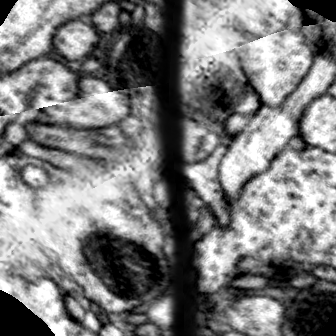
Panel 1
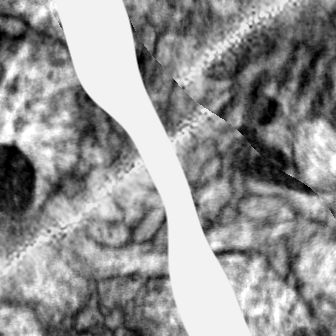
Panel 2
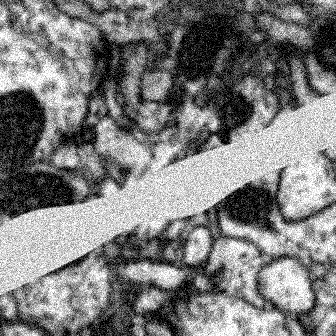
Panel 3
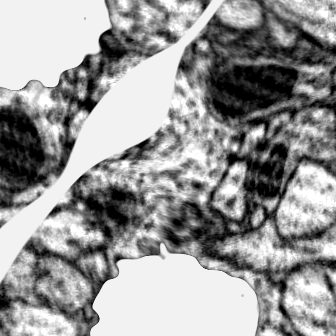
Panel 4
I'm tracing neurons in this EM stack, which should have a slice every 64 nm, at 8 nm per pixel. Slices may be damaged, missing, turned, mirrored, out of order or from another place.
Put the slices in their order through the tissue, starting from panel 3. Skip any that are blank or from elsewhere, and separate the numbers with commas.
3, 2, 1, 4

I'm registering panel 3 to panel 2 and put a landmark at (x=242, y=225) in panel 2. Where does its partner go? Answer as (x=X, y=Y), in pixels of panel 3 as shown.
(x=224, y=264)

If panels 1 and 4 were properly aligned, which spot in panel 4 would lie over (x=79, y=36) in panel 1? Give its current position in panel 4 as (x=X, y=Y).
(x=241, y=19)

